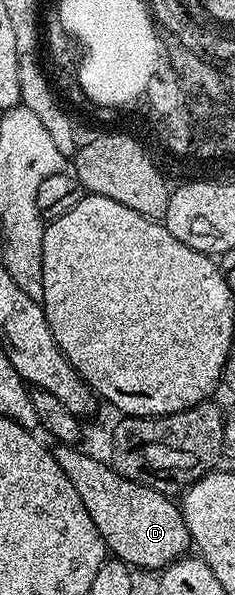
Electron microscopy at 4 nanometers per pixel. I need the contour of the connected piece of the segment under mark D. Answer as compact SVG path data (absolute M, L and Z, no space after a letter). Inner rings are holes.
M54 444L51 452L55 463L63 467L63 475L71 479L79 499L83 499L83 507L87 507L91 523L105 540L106 550L116 560L128 563L134 570L160 571L190 552L187 523L180 504L170 494L127 479L112 464L93 459L81 447Z

